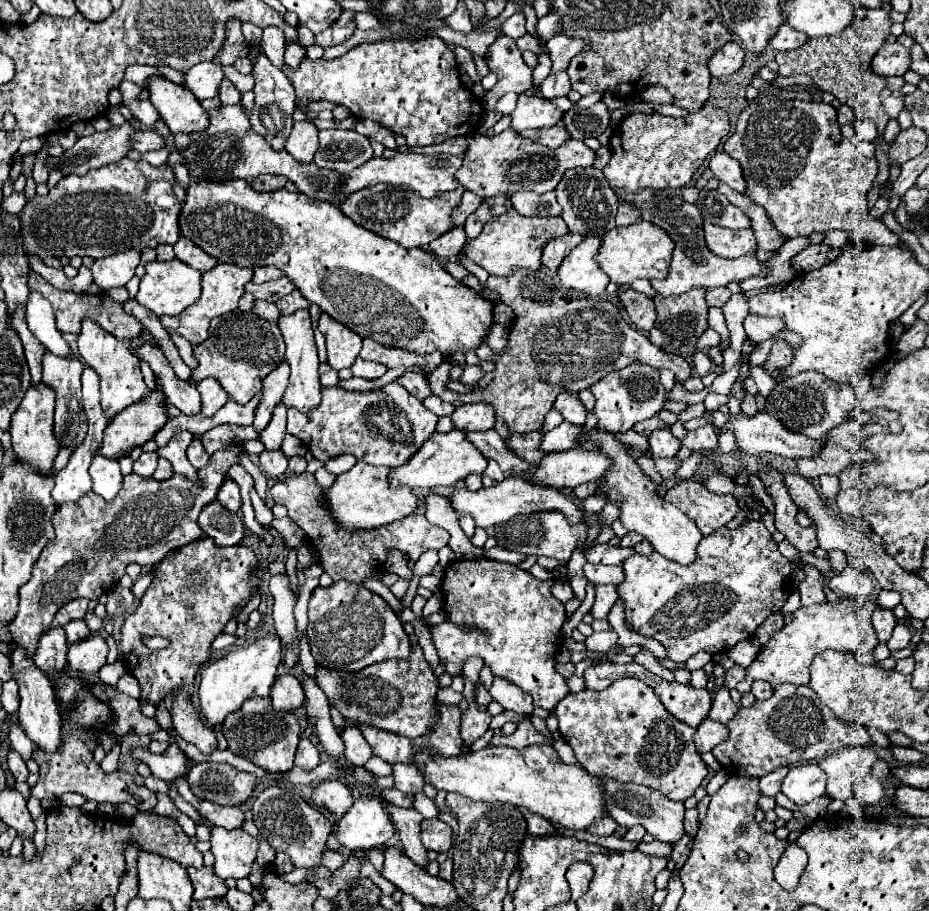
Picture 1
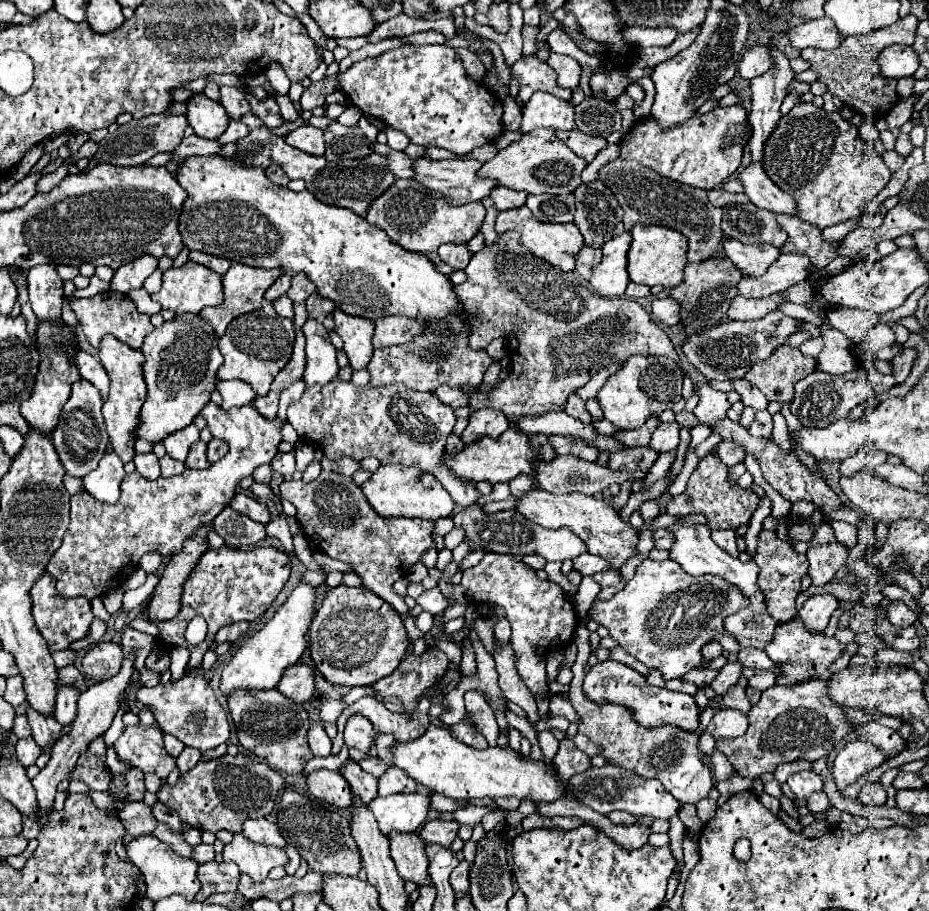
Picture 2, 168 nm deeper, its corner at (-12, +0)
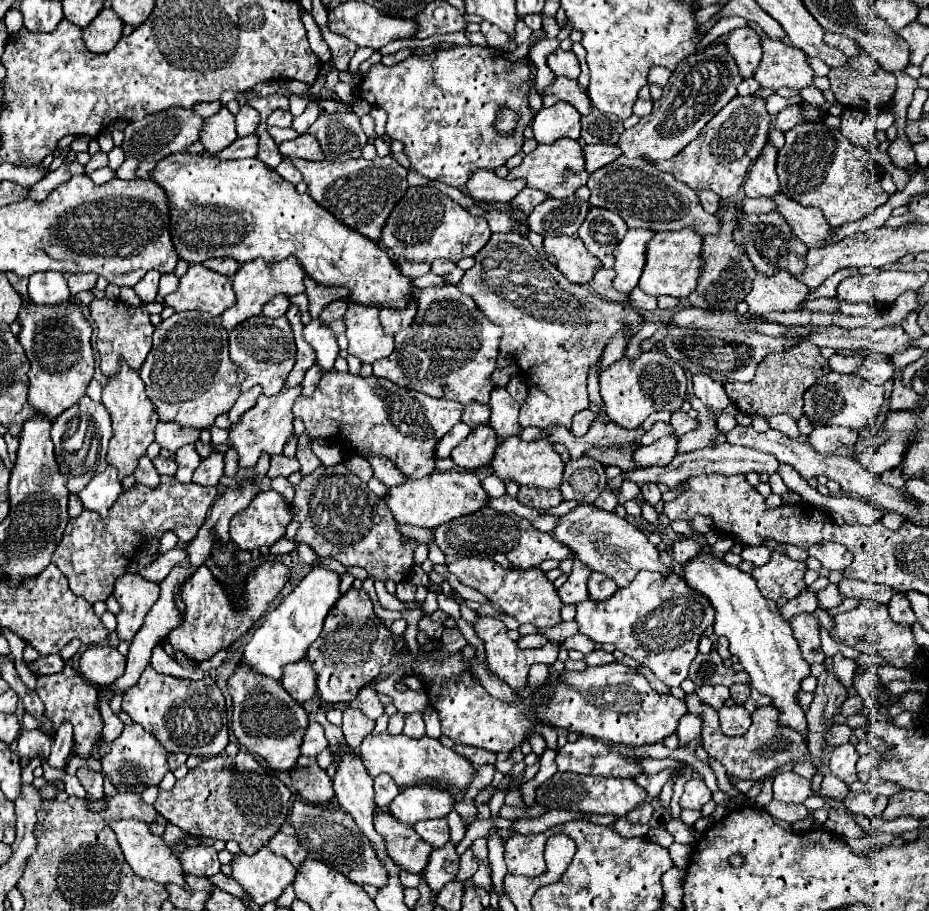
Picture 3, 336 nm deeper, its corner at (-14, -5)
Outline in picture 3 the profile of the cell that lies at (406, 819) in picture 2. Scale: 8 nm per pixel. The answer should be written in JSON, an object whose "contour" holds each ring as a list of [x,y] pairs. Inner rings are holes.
{"contour":[[[414,784],[402,790],[388,806],[392,816],[414,826],[420,820],[446,818],[454,810],[454,794],[430,784]]]}

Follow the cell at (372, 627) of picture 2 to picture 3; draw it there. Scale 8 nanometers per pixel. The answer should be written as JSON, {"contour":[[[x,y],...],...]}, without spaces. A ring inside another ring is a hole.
{"contour":[[[352,588],[330,610],[324,628],[308,648],[308,660],[318,674],[318,696],[322,702],[338,704],[356,698],[358,690],[374,680],[382,666],[392,658],[394,640],[384,622],[374,614],[372,600],[364,590]]]}

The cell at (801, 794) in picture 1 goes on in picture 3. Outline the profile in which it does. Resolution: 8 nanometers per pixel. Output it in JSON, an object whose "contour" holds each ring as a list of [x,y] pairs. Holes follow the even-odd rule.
{"contour":[[[792,770],[778,772],[774,778],[774,800],[786,804],[802,804],[812,796],[812,782],[794,774]]]}

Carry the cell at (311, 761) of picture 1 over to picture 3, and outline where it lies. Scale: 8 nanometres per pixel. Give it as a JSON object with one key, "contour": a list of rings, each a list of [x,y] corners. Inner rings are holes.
{"contour":[[[310,722],[306,732],[304,732],[304,738],[302,738],[300,754],[304,754],[304,756],[316,756],[324,748],[328,748],[328,740],[324,736],[324,728],[318,722]]]}

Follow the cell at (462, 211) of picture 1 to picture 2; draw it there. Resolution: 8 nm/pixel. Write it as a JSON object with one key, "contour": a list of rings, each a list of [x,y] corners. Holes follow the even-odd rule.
{"contour":[[[494,187],[490,193],[490,199],[498,211],[504,211],[504,209],[522,207],[526,203],[526,193],[512,191],[508,187]]]}

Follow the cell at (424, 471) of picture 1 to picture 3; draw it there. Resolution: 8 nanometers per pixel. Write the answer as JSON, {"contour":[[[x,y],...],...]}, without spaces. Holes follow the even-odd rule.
{"contour":[[[518,436],[506,438],[496,448],[496,454],[490,466],[492,466],[492,472],[502,480],[514,480],[520,486],[536,486],[536,488],[558,488],[562,484],[562,472],[564,472],[564,462],[548,440],[524,442]]]}

